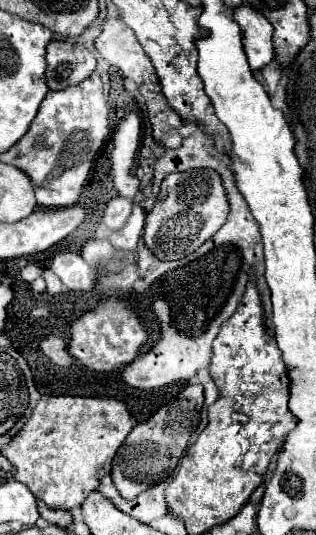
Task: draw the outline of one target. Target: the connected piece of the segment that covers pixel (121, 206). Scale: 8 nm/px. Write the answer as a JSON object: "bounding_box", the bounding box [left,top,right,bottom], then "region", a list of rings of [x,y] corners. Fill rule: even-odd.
{"bounding_box":[102,196,132,230],"region":[[[116,196],[108,202],[106,206],[106,212],[102,216],[102,222],[110,228],[110,230],[120,230],[124,226],[124,222],[128,220],[132,212],[132,200],[130,198],[122,198],[122,196]]]}

